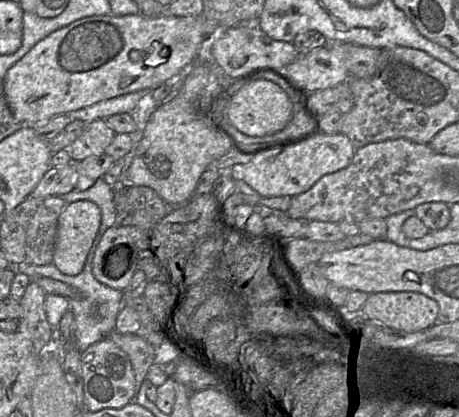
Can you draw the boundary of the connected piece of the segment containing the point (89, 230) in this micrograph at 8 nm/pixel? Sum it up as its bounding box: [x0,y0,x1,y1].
[53,200,101,275]

